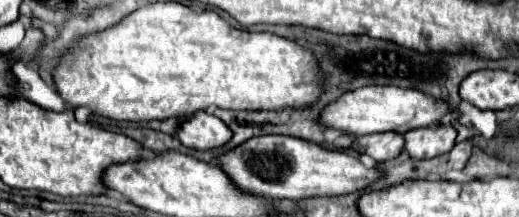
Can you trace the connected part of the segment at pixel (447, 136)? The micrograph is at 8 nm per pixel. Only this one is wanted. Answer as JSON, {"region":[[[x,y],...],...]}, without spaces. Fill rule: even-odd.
{"region":[[[450,123],[420,127],[404,133],[406,151],[412,159],[432,159],[452,151],[456,145],[456,129]]]}

